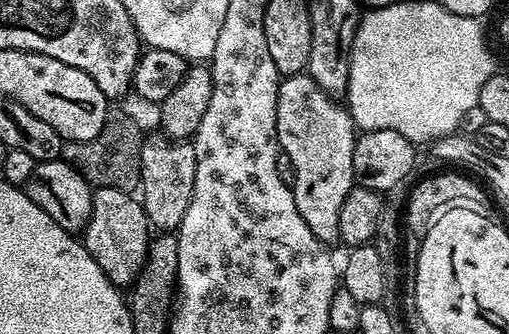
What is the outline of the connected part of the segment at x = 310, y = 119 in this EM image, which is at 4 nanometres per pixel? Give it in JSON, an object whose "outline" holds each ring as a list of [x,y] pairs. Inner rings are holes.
{"outline":[[[309,73],[287,74],[278,84],[276,132],[281,153],[291,158],[295,168],[296,182],[292,189],[304,224],[312,228],[316,240],[337,243],[340,210],[356,185],[352,168],[356,137],[354,117],[337,97],[325,94]]]}

